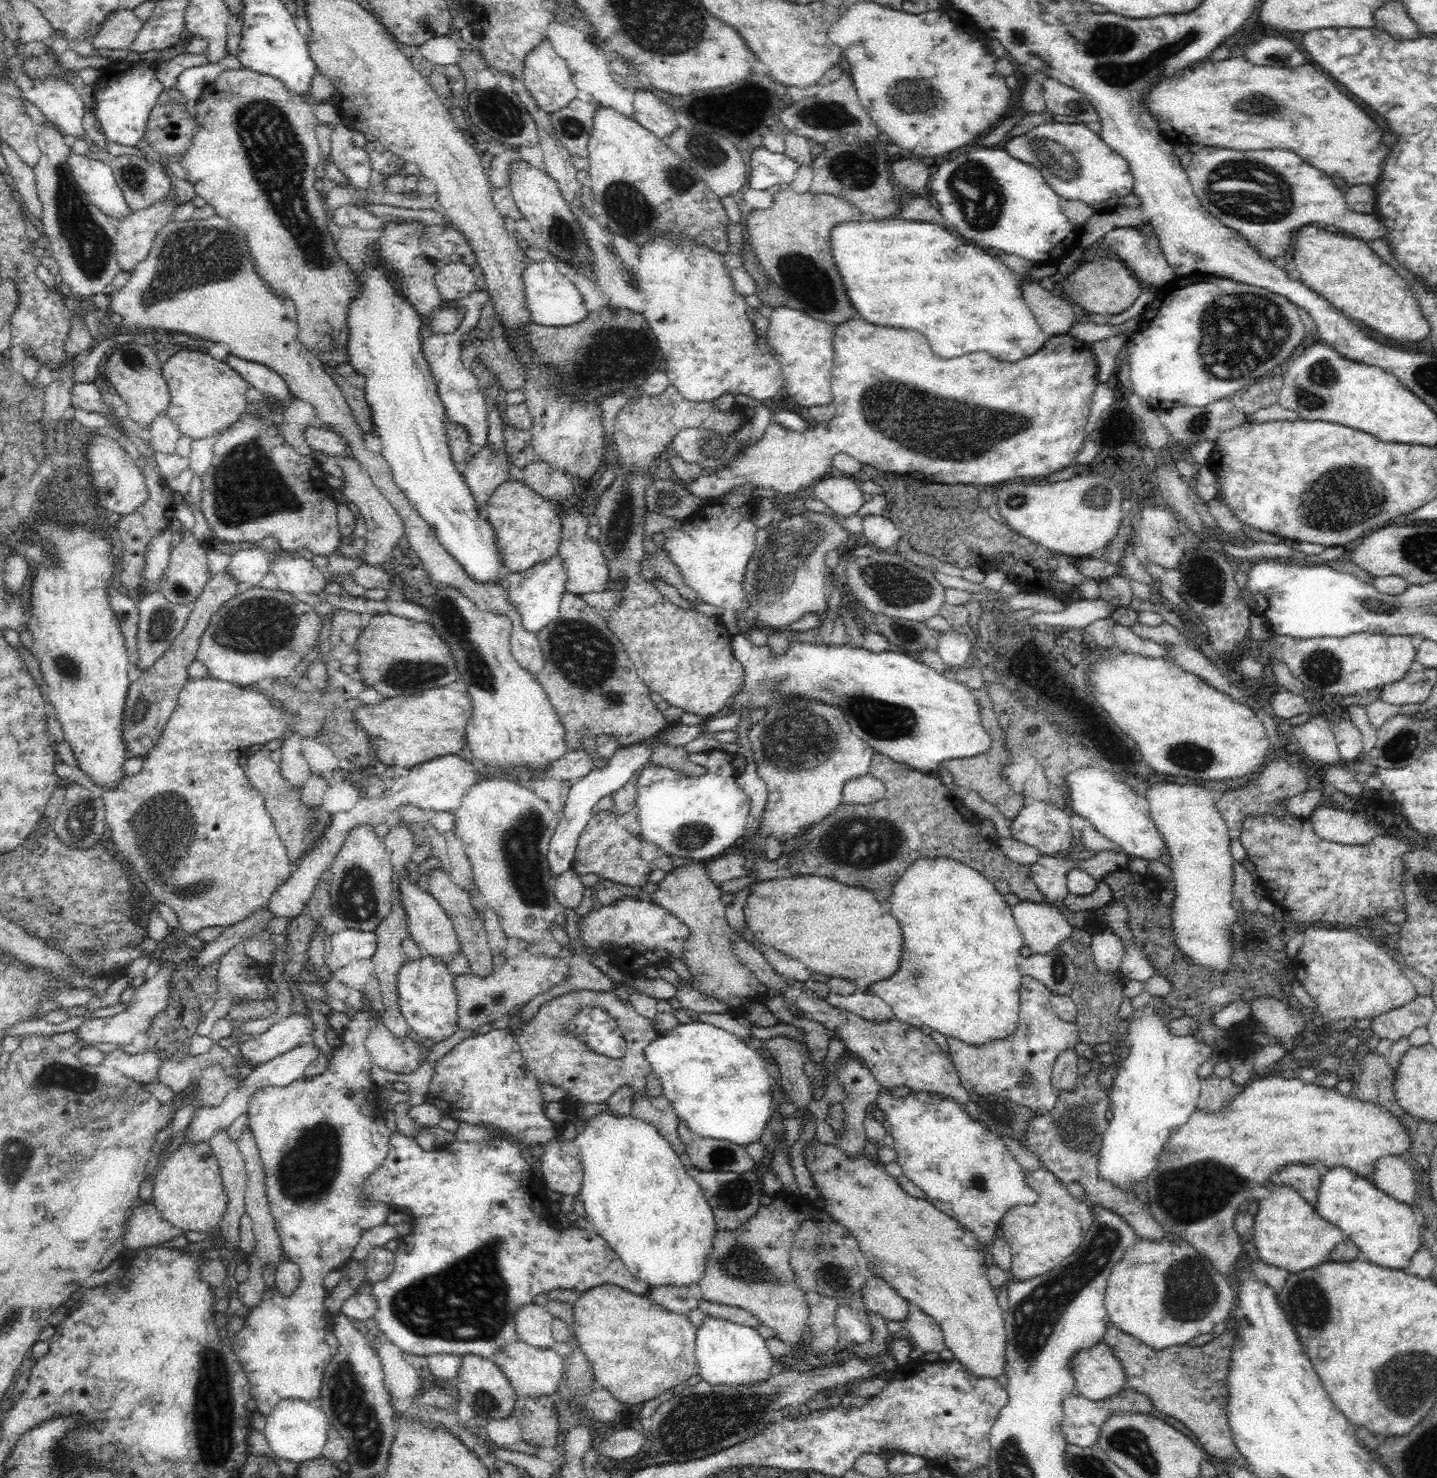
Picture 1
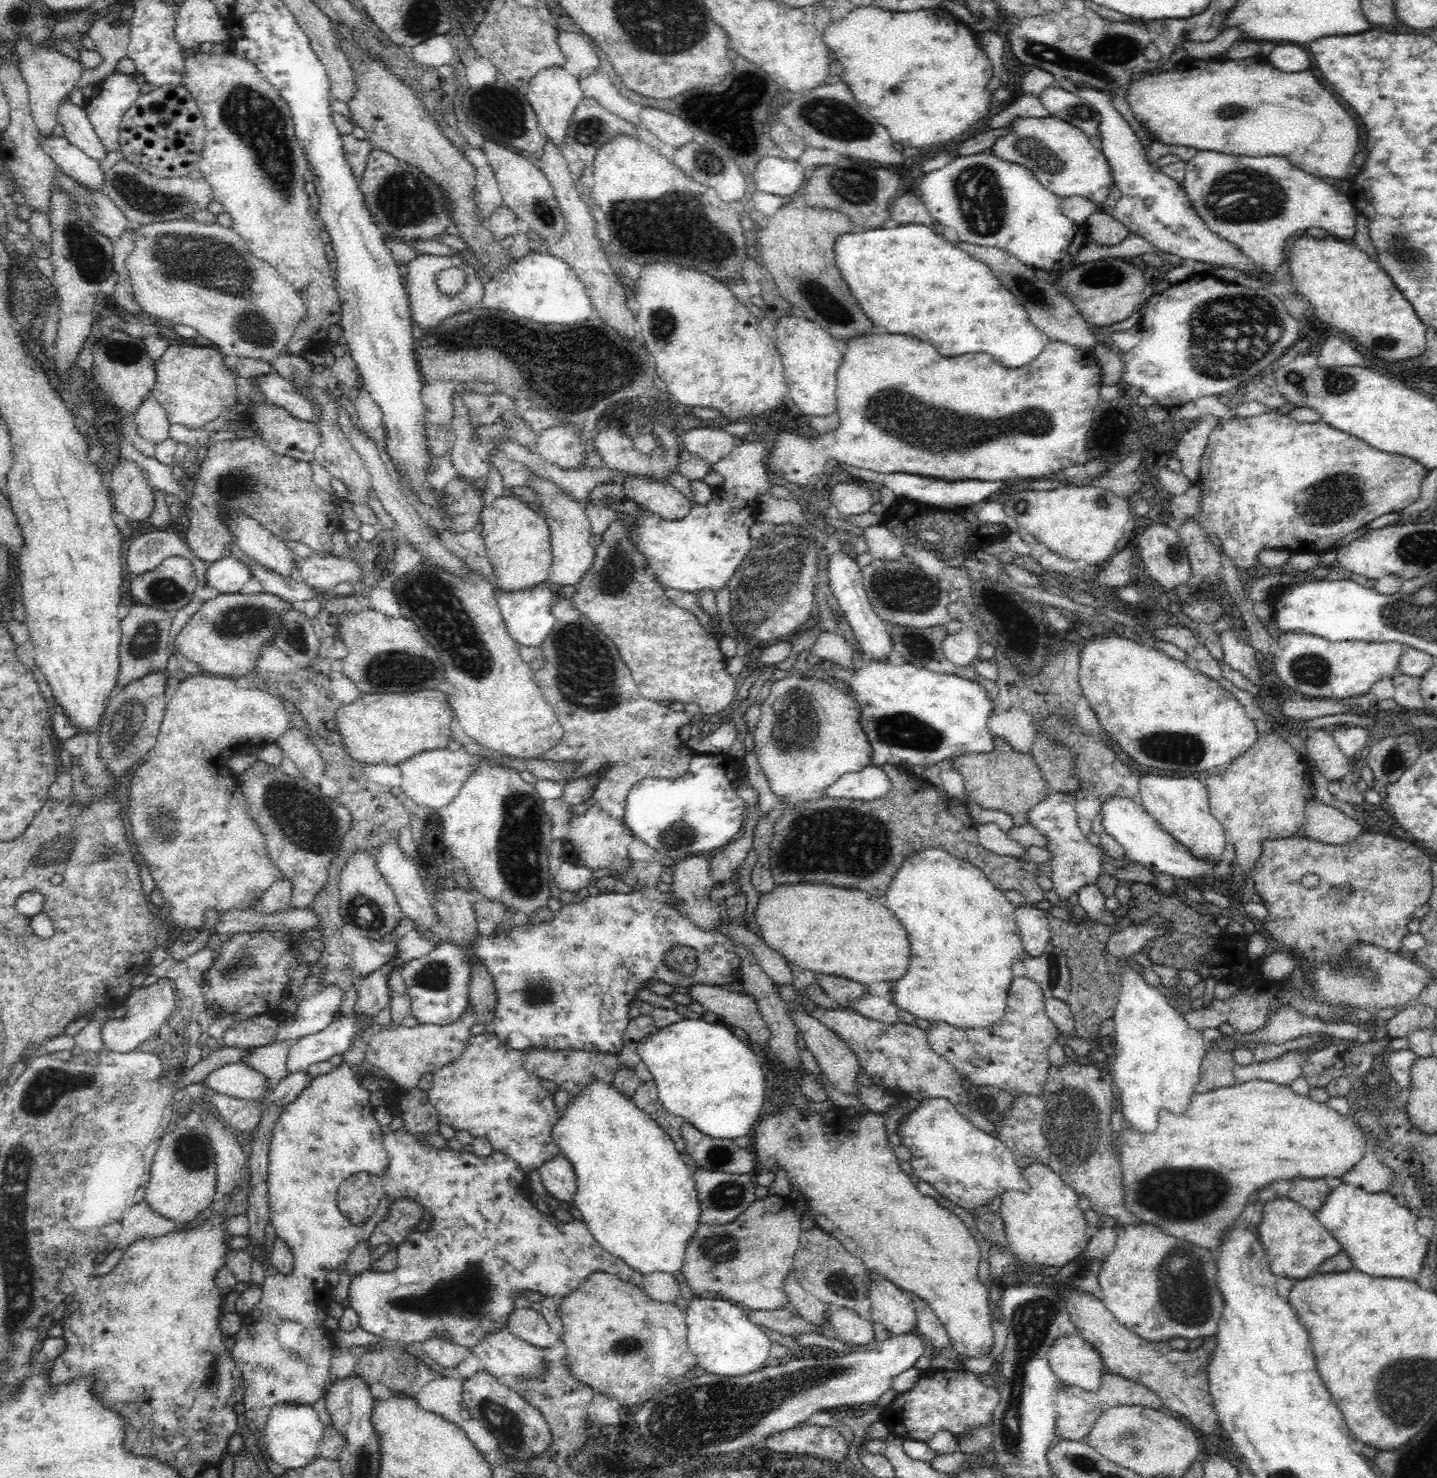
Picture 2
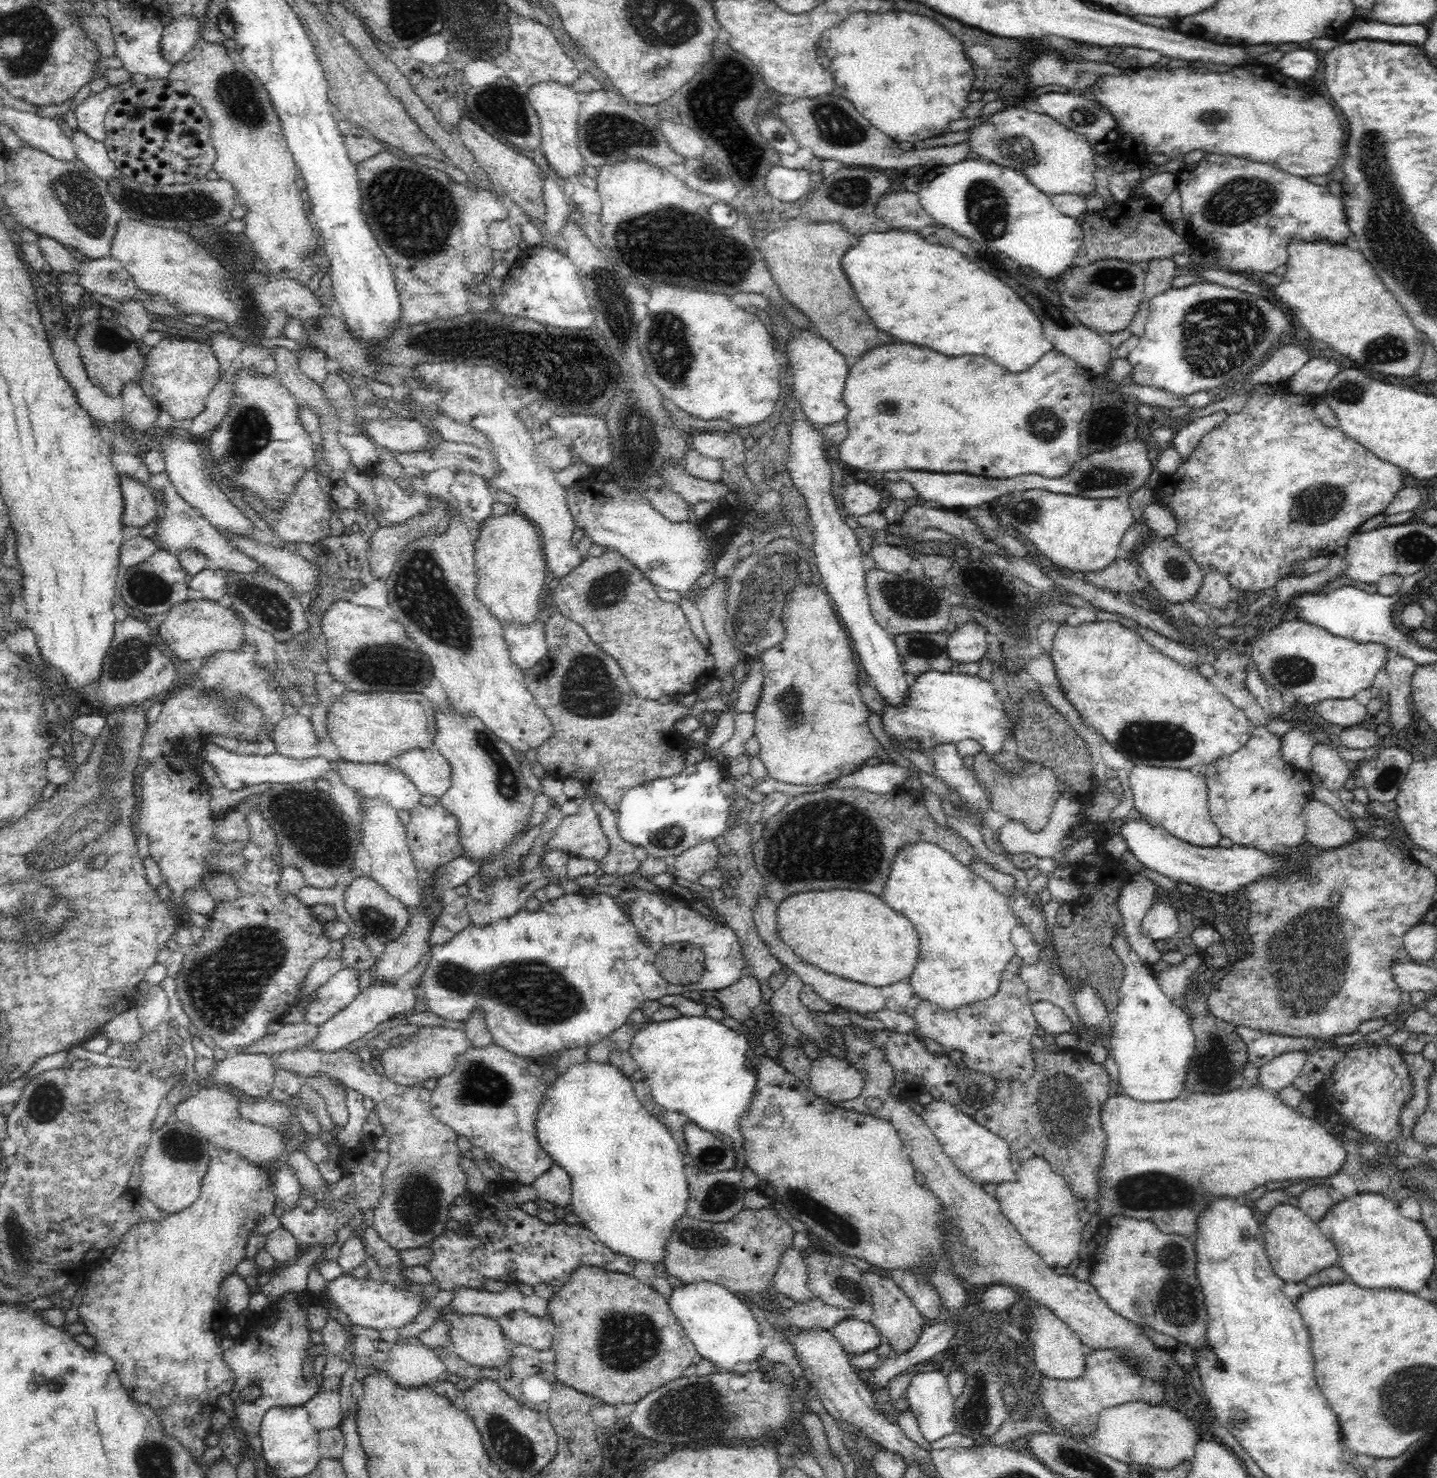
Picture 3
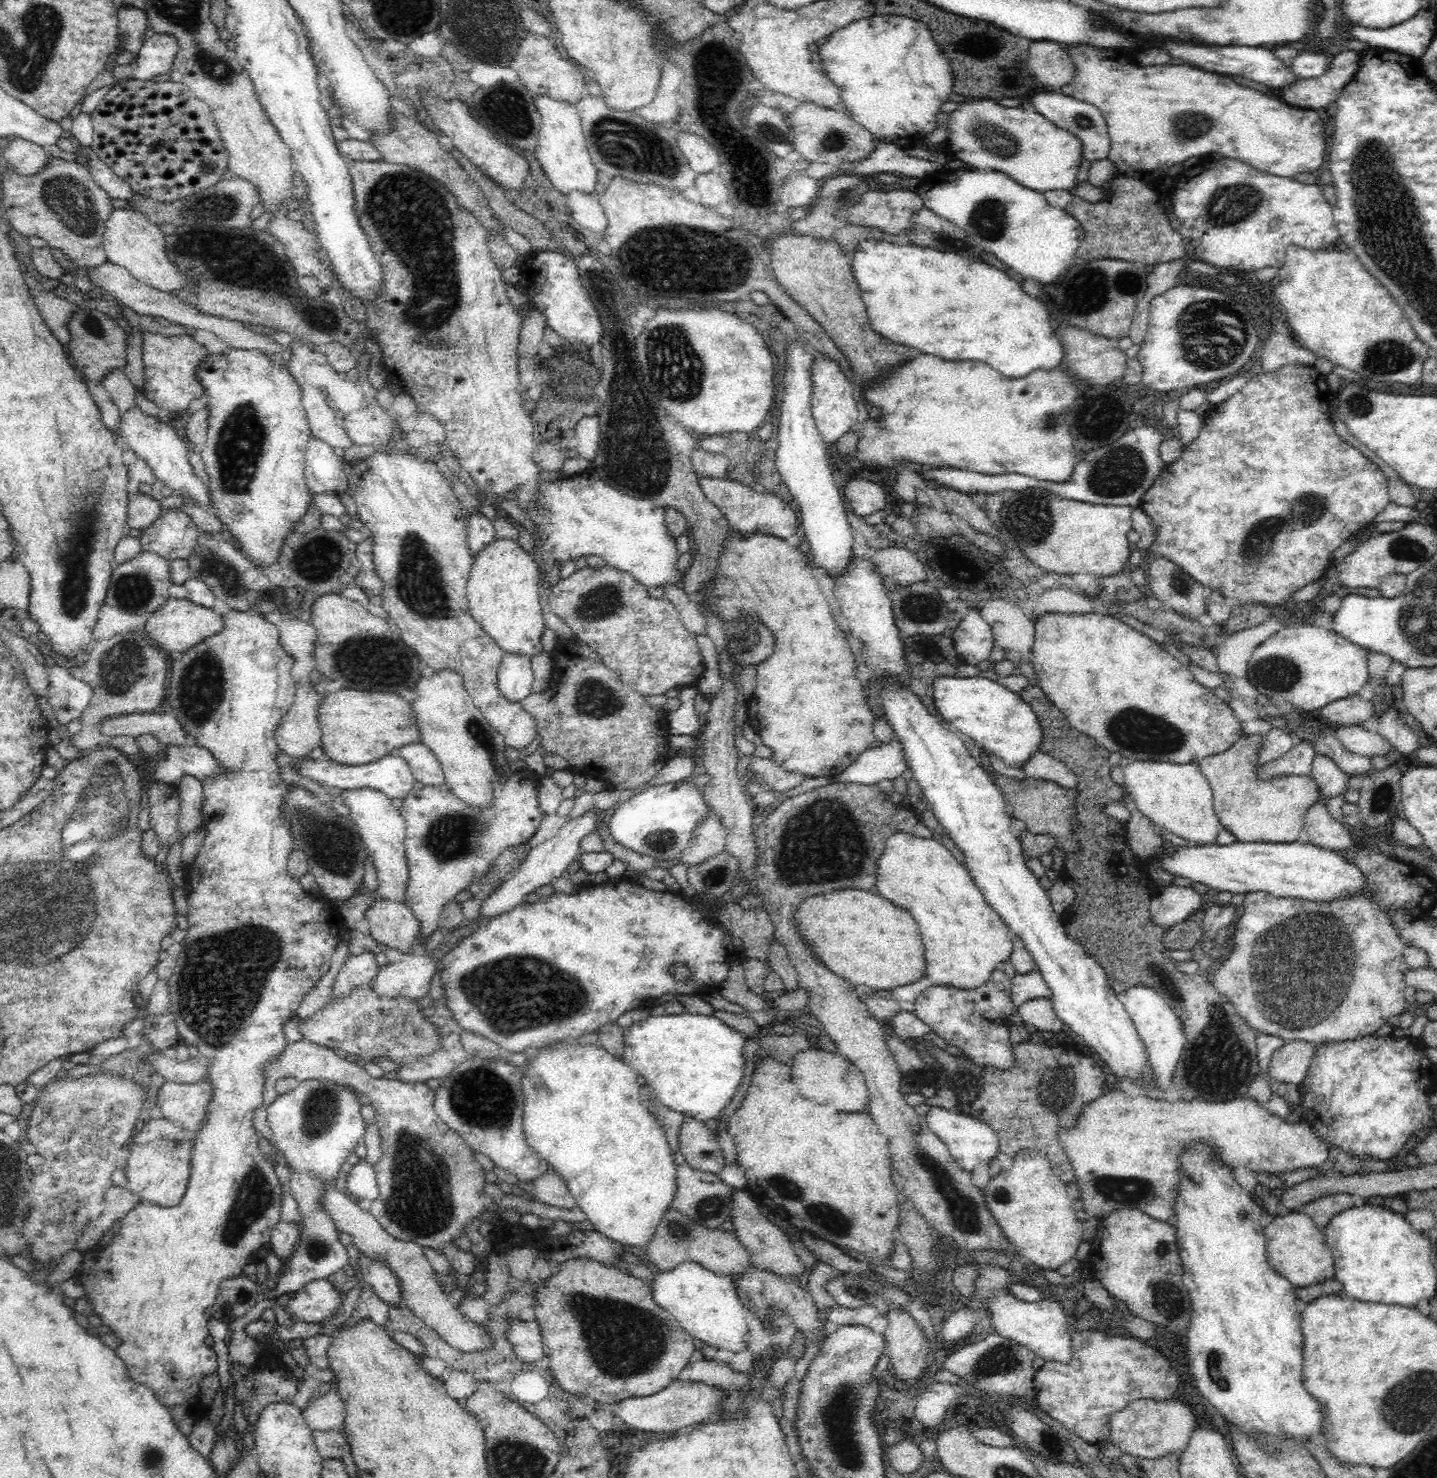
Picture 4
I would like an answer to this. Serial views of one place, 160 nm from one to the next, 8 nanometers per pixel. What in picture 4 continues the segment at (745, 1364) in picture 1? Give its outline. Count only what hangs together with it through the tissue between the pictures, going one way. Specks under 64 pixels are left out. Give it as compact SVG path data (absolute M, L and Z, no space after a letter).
M683 1262L674 1270L661 1271L655 1275L655 1281L651 1285L652 1294L656 1304L667 1310L679 1322L679 1326L692 1338L697 1338L703 1344L708 1344L716 1350L728 1350L732 1354L738 1354L746 1349L746 1333L749 1331L744 1314L744 1306L737 1295L735 1279L722 1277L712 1271L704 1269L703 1266L695 1262Z

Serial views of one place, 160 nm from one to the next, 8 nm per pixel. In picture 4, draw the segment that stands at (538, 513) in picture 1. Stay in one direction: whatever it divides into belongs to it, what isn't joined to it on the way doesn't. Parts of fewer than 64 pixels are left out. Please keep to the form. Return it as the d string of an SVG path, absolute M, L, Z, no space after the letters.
M492 538L488 546L473 560L467 580L467 599L470 614L493 638L503 652L534 656L542 652L540 636L544 619L540 607L538 582L541 573L534 556L530 556L513 538Z

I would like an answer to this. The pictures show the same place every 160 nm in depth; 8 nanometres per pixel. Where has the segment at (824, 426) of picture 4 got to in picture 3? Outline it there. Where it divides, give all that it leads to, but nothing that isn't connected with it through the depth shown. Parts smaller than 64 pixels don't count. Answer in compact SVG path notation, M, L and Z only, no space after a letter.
M806 328L790 336L785 348L788 359L786 368L791 370L793 378L790 394L800 404L801 411L807 420L814 425L828 425L844 421L845 416L848 415L848 407L842 398L842 388L849 368L846 365L846 357L824 337Z

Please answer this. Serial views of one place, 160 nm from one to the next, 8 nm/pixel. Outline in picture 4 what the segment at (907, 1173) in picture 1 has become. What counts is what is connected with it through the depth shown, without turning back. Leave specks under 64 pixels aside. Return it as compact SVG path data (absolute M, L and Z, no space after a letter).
M938 1106L930 1107L924 1116L924 1121L946 1146L956 1164L966 1172L972 1174L980 1164L988 1164L994 1160L999 1151L999 1138L985 1122L969 1115L963 1115L956 1110L948 1110Z

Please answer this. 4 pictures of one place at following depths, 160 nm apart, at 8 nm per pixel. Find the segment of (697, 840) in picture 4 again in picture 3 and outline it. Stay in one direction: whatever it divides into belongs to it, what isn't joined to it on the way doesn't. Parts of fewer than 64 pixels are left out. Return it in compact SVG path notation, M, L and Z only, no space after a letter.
M706 841L701 845L689 848L673 858L677 876L685 884L699 882L704 871L713 868L718 859L719 841Z

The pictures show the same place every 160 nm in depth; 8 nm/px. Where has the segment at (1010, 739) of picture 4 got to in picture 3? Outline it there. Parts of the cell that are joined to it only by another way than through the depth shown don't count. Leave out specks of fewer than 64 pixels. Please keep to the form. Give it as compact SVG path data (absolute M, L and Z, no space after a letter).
M928 671L920 674L918 678L909 679L908 692L904 694L904 702L898 707L890 705L882 698L883 706L880 714L883 729L894 743L906 750L918 751L928 756L930 751L940 748L948 743L956 744L966 738L976 740L988 755L993 756L1002 751L1002 742L1010 732L1015 732L1012 719L1005 714L1004 701L996 697L996 691L992 689L988 679L982 677L966 676L966 674L944 673L940 671Z

